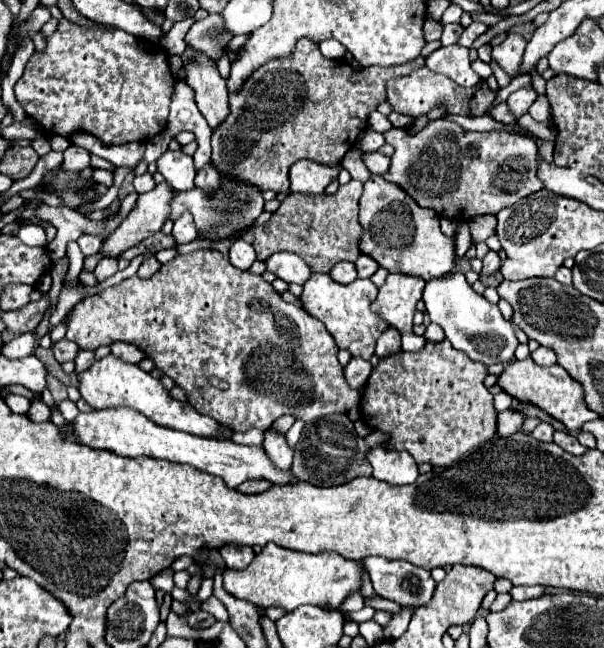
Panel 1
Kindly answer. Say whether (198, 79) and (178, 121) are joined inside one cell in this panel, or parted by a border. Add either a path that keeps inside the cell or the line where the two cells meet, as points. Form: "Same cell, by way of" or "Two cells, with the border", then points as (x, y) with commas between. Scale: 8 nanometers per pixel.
Two cells, with the border (186, 82), (187, 85), (194, 89), (195, 103), (212, 132)

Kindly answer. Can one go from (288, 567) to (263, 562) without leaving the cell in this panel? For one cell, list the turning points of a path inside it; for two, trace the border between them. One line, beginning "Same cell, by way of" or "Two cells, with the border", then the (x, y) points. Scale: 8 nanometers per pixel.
Same cell, by way of (264, 561)

